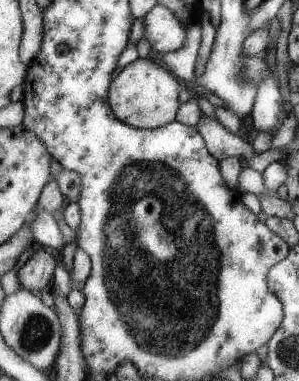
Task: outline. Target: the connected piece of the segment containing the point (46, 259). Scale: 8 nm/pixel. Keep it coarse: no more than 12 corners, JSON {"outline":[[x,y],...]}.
{"outline":[[37,252],[19,272],[22,287],[42,296],[52,290],[55,256]]}

